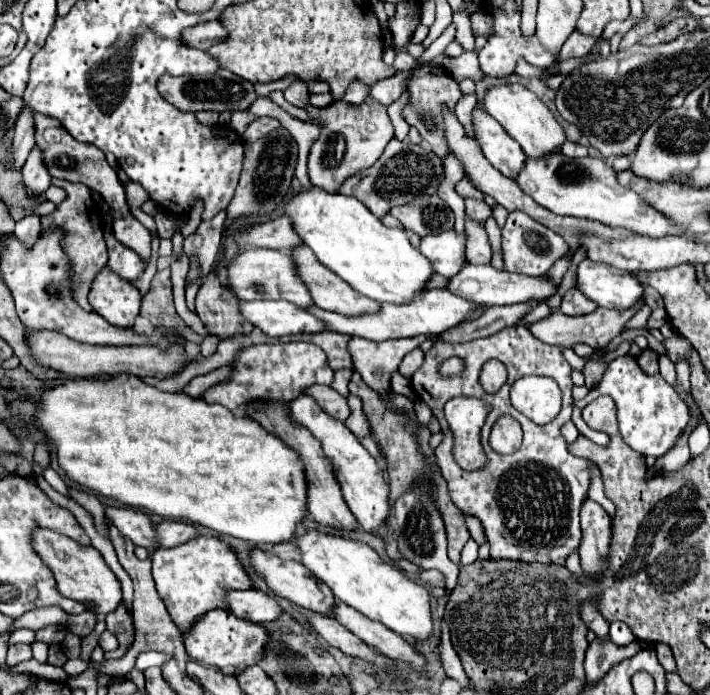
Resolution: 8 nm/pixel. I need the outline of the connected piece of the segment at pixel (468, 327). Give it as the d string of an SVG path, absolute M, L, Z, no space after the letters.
M518 303L518 305L504 305L504 307L488 307L482 317L462 323L450 331L444 331L440 335L440 341L444 343L464 343L474 341L480 337L494 335L502 331L504 327L518 325L520 319L532 309L532 303Z

